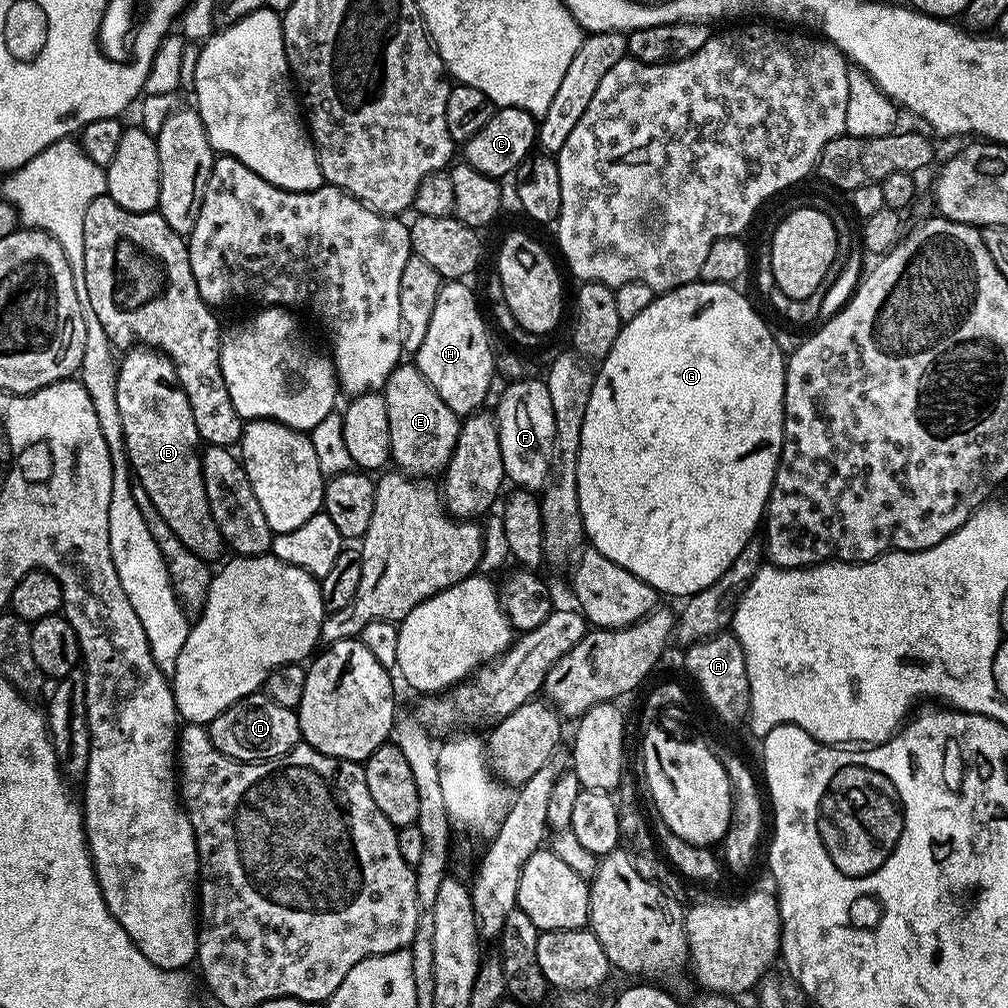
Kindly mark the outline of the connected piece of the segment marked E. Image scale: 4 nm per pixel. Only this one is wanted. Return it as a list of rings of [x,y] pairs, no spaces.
[[[401,362],[394,369],[382,395],[386,402],[386,415],[390,417],[391,463],[413,478],[439,477],[456,449],[461,417],[450,410],[442,398],[438,398],[438,390],[426,382],[412,362]]]

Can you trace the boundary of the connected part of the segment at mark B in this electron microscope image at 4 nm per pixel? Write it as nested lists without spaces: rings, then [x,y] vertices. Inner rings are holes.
[[[133,346],[119,357],[118,367],[116,370],[116,393],[118,394],[118,418],[122,418],[122,434],[124,435],[124,451],[128,457],[128,467],[135,480],[142,484],[143,489],[150,496],[150,500],[154,502],[154,507],[162,514],[162,519],[174,530],[174,534],[178,536],[178,541],[183,546],[197,555],[198,558],[207,562],[214,562],[223,552],[226,552],[224,536],[218,530],[218,522],[214,522],[214,514],[210,514],[210,502],[206,498],[206,486],[204,485],[204,475],[202,474],[202,441],[198,434],[198,426],[194,422],[194,410],[190,410],[190,398],[186,398],[186,394],[180,389],[178,382],[178,374],[176,367],[173,366],[171,358],[165,352],[158,348],[150,348],[147,346]]]

